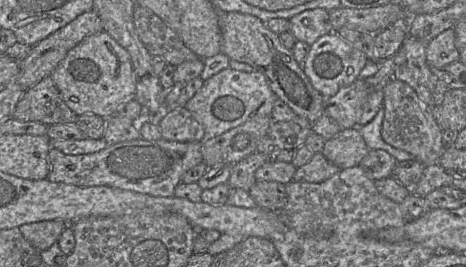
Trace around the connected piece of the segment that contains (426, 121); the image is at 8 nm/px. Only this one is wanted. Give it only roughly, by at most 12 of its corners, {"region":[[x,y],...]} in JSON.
{"region":[[407,83],[383,89],[381,136],[424,166],[446,148],[431,107]]}

